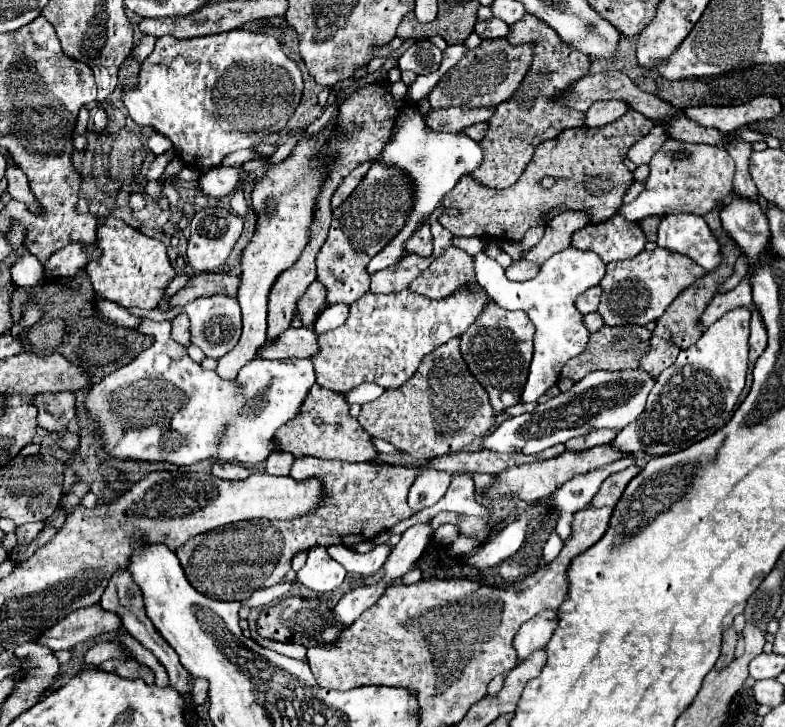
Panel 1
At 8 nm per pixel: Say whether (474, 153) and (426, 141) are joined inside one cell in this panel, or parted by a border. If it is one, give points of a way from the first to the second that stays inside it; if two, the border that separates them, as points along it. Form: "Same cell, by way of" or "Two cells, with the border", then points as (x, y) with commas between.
Same cell, by way of (450, 150)

